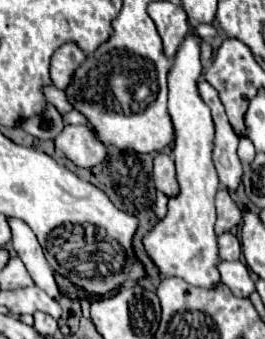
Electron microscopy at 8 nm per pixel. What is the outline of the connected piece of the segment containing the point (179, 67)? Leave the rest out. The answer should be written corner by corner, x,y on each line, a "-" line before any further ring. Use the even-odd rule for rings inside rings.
187,18
187,22
189,34
179,46
169,70
169,116
175,130
173,158
181,192
175,200
169,200
167,216
155,224
155,228
143,238
143,244
161,274
179,276
193,286
209,290
221,282
221,274
217,270
217,236
213,232
215,192
219,188
219,176
213,164
215,126
211,110
197,90
197,80
201,76
201,36
197,36
193,20

